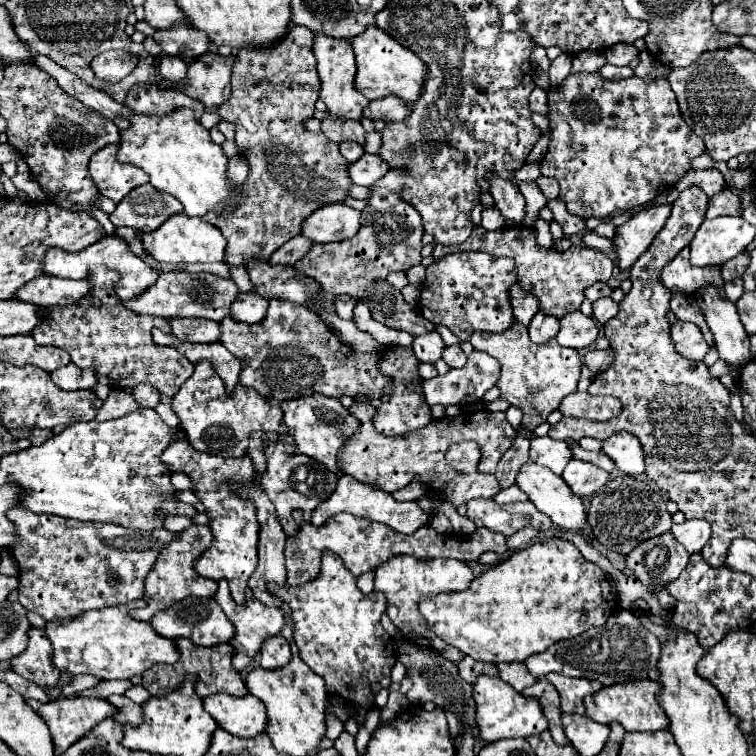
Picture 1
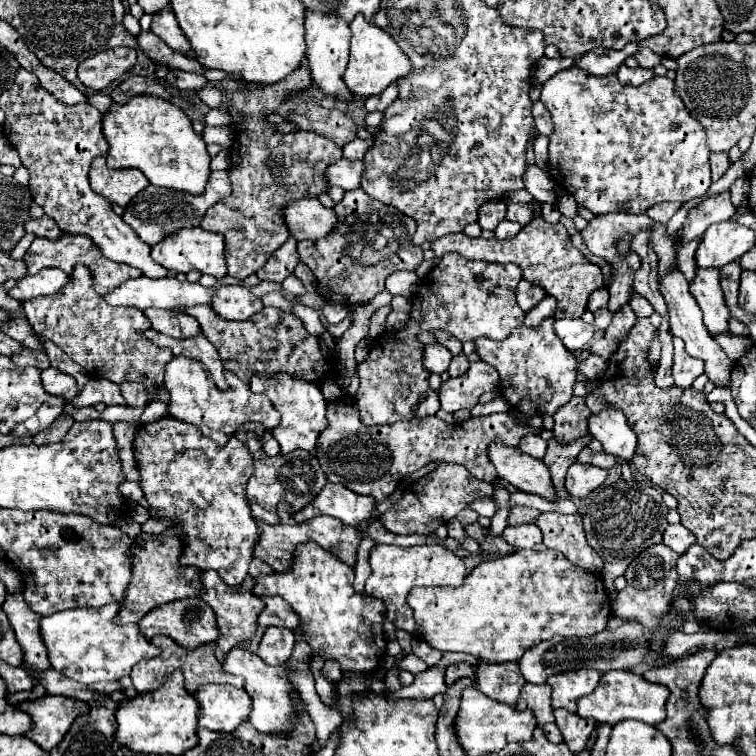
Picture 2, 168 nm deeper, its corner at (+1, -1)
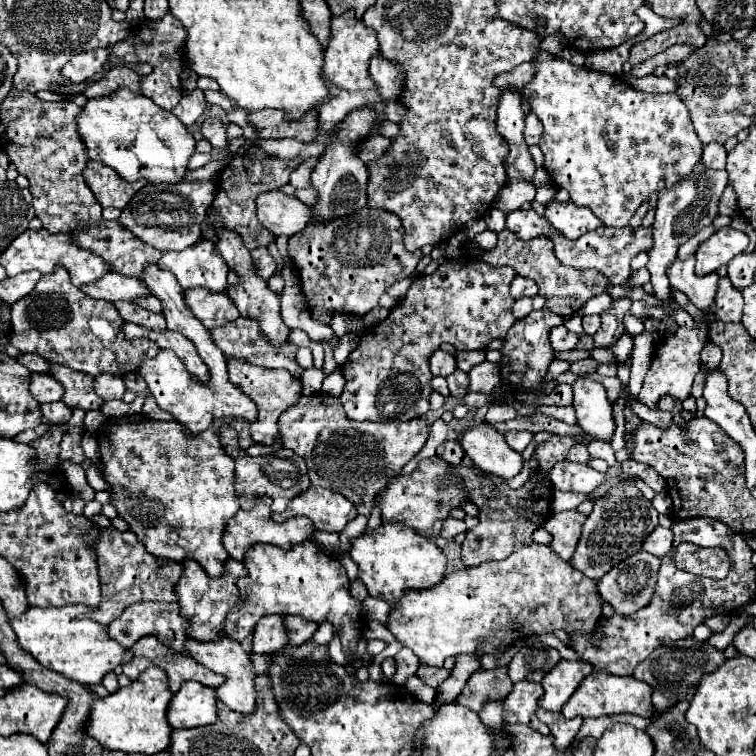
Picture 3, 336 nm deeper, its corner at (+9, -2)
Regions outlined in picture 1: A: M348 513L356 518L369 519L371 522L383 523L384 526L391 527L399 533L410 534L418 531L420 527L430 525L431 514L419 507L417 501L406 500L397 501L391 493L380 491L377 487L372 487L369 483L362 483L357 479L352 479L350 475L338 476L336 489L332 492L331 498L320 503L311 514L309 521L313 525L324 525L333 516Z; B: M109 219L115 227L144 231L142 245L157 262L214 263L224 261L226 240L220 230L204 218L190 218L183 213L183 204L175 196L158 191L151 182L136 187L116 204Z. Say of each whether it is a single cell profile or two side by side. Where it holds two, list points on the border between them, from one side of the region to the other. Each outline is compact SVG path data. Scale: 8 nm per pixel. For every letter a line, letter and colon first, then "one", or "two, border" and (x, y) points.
A: one
B: two, border (182, 213), (172, 214), (156, 228), (144, 234)

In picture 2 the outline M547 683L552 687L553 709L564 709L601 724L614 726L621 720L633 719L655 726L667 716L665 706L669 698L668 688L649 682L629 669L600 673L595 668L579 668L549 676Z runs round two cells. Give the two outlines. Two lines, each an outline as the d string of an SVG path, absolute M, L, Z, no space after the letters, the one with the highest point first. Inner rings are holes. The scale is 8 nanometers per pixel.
M579 668L549 676L547 683L552 687L552 708L576 713L578 699L597 688L600 675L600 671L595 668Z
M609 670L601 673L600 683L589 695L578 699L576 714L581 718L592 719L601 724L614 726L621 720L638 720L658 725L666 719L666 702L669 698L668 688L663 684L649 682L643 676L626 670Z

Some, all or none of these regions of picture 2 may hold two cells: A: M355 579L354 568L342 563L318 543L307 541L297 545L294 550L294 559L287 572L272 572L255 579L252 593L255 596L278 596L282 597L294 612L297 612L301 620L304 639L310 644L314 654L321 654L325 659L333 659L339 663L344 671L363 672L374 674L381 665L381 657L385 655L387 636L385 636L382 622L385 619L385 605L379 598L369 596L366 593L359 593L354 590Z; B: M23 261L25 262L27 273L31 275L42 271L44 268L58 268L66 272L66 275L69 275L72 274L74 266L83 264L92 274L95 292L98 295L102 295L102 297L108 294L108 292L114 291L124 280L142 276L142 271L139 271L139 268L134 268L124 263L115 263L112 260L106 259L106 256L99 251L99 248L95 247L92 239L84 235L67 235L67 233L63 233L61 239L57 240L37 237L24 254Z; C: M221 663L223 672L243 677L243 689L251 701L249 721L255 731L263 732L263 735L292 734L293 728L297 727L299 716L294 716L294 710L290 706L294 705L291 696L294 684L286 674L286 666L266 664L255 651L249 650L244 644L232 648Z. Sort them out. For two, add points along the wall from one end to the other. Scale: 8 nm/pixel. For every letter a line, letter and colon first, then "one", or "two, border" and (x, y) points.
A: one
B: one
C: one

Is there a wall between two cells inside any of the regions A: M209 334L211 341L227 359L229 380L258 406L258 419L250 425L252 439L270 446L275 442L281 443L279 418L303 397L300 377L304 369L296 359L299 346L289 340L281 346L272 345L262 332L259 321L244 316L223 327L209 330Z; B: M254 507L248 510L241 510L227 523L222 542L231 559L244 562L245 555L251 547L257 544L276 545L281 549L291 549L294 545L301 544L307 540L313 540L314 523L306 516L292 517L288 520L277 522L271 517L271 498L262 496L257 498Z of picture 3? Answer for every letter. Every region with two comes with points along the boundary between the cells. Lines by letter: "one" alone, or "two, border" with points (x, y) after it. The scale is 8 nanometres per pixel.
A: two, border (227, 360), (233, 357), (257, 366), (285, 368), (293, 376), (299, 378)
B: one

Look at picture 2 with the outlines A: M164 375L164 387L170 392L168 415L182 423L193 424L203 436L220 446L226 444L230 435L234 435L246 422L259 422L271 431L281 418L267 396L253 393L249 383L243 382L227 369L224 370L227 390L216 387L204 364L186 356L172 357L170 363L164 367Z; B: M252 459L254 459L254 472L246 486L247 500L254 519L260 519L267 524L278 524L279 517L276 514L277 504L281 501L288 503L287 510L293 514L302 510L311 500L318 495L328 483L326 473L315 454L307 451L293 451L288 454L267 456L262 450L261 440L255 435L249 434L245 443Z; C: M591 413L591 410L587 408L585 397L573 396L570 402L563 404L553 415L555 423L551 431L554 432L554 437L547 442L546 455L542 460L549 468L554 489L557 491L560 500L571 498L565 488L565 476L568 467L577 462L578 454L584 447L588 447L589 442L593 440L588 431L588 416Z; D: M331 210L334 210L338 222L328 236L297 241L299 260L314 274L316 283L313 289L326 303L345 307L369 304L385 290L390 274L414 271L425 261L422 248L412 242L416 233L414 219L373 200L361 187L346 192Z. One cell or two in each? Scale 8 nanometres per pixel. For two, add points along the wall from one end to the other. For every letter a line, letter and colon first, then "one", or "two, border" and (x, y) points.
A: one
B: one
C: two, border (589, 436), (581, 437), (569, 443), (562, 443), (553, 439)
D: one

